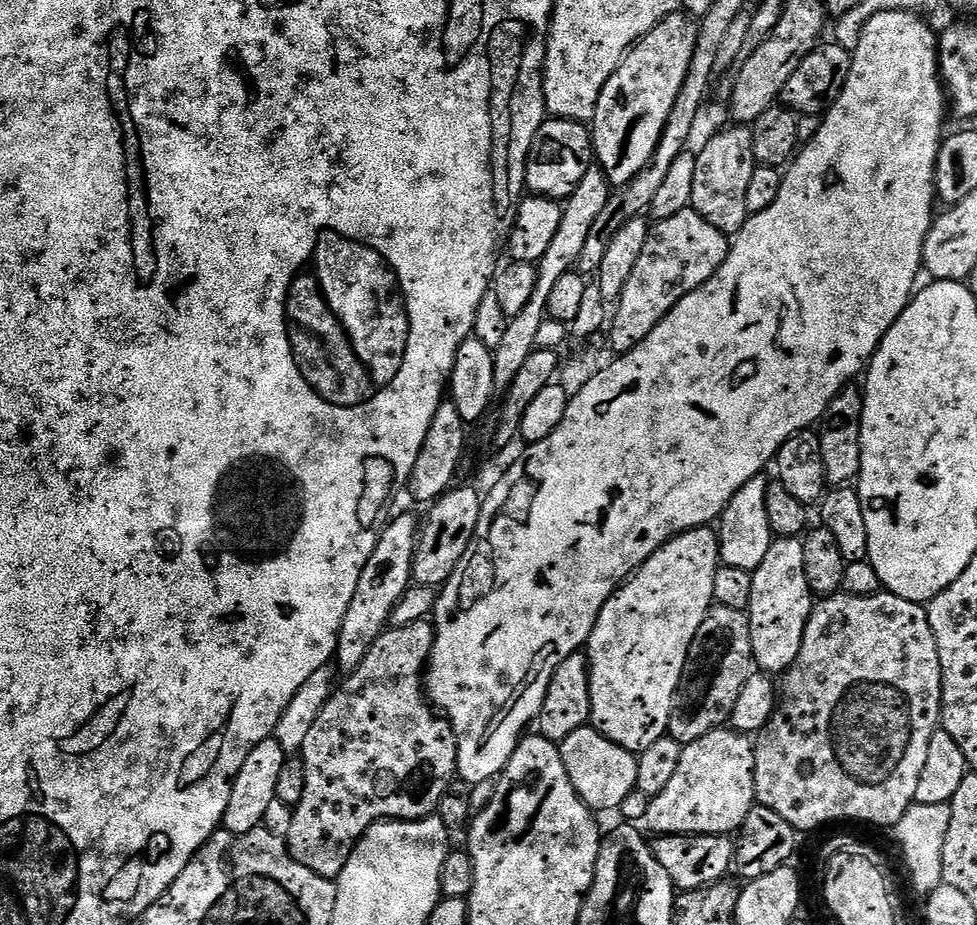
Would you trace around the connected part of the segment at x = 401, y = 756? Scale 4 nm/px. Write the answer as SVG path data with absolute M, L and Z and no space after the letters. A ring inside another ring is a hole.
M427 619L425 620L418 620L414 621L410 625L402 625L400 627L389 627L387 630L383 631L379 638L375 641L373 641L371 647L369 648L368 652L366 653L363 663L360 664L359 667L355 669L354 674L356 676L352 676L348 680L348 685L345 686L344 689L341 690L340 693L338 691L331 697L328 704L325 705L324 709L320 713L319 716L316 717L316 720L312 722L312 728L309 731L308 737L306 737L304 742L304 747L302 749L302 756L304 756L304 797L300 800L300 805L297 806L297 808L294 808L294 835L296 834L296 837L290 840L290 848L293 853L297 857L299 857L300 860L304 861L305 864L308 864L309 867L314 869L318 874L326 877L331 878L339 878L340 875L343 873L343 868L346 866L347 862L350 861L351 854L353 852L354 847L356 846L356 843L362 835L367 831L368 828L374 826L375 824L379 823L380 821L412 821L412 820L422 820L426 819L428 817L431 817L433 813L439 809L440 805L444 803L444 797L449 795L450 789L448 788L452 784L452 779L457 779L458 776L458 765L460 763L460 752L459 752L459 746L457 744L457 738L456 738L456 732L452 728L452 721L451 719L445 718L443 715L437 714L435 716L434 713L432 713L433 705L430 703L428 705L428 700L426 697L424 697L424 688L426 692L426 665L431 661L432 653L436 646L436 630L435 627Z

